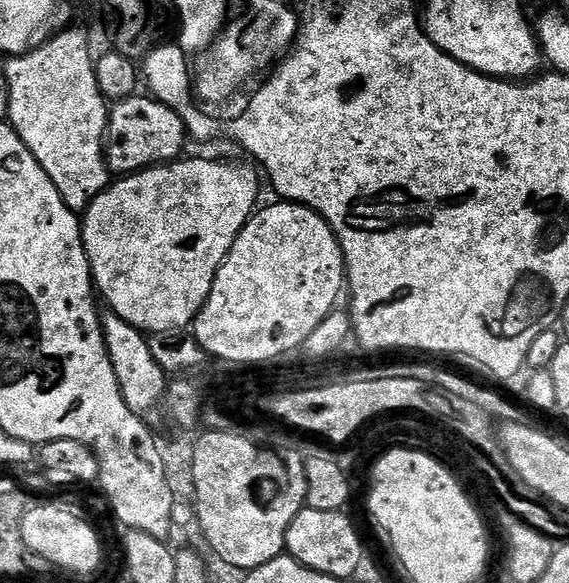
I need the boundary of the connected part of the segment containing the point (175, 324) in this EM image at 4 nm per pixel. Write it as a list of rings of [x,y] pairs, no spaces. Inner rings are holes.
[[[183,156],[177,162],[166,162],[162,166],[149,166],[148,169],[140,170],[137,174],[119,177],[117,181],[106,187],[103,194],[96,196],[96,200],[85,210],[84,217],[81,219],[82,243],[90,261],[90,273],[94,279],[97,293],[105,305],[106,302],[110,305],[107,307],[113,314],[120,316],[125,322],[150,336],[161,336],[172,330],[186,330],[193,323],[212,292],[212,284],[216,280],[218,270],[222,267],[222,261],[228,256],[236,236],[240,236],[240,232],[246,227],[251,214],[255,213],[256,207],[259,205],[259,171],[253,165],[250,166],[245,166],[242,162],[213,162],[210,158]]]

